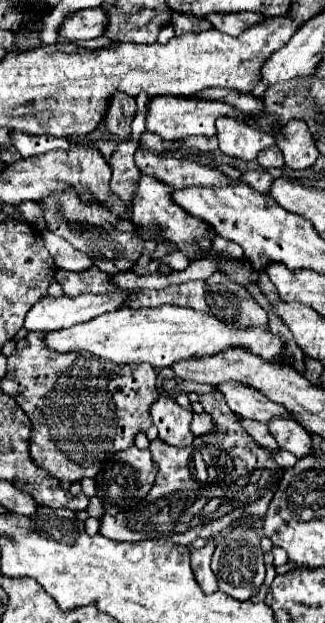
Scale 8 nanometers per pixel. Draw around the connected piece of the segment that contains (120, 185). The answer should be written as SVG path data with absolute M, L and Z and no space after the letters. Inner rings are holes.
M140 93L136 97L138 111L132 121L130 139L124 141L122 145L118 145L118 151L110 159L110 167L112 167L110 187L128 205L128 209L132 205L132 197L134 197L134 191L136 191L136 185L140 179L140 169L134 165L134 153L138 149L140 135L146 131L146 105L148 105L148 101L150 101L150 97L146 93Z

